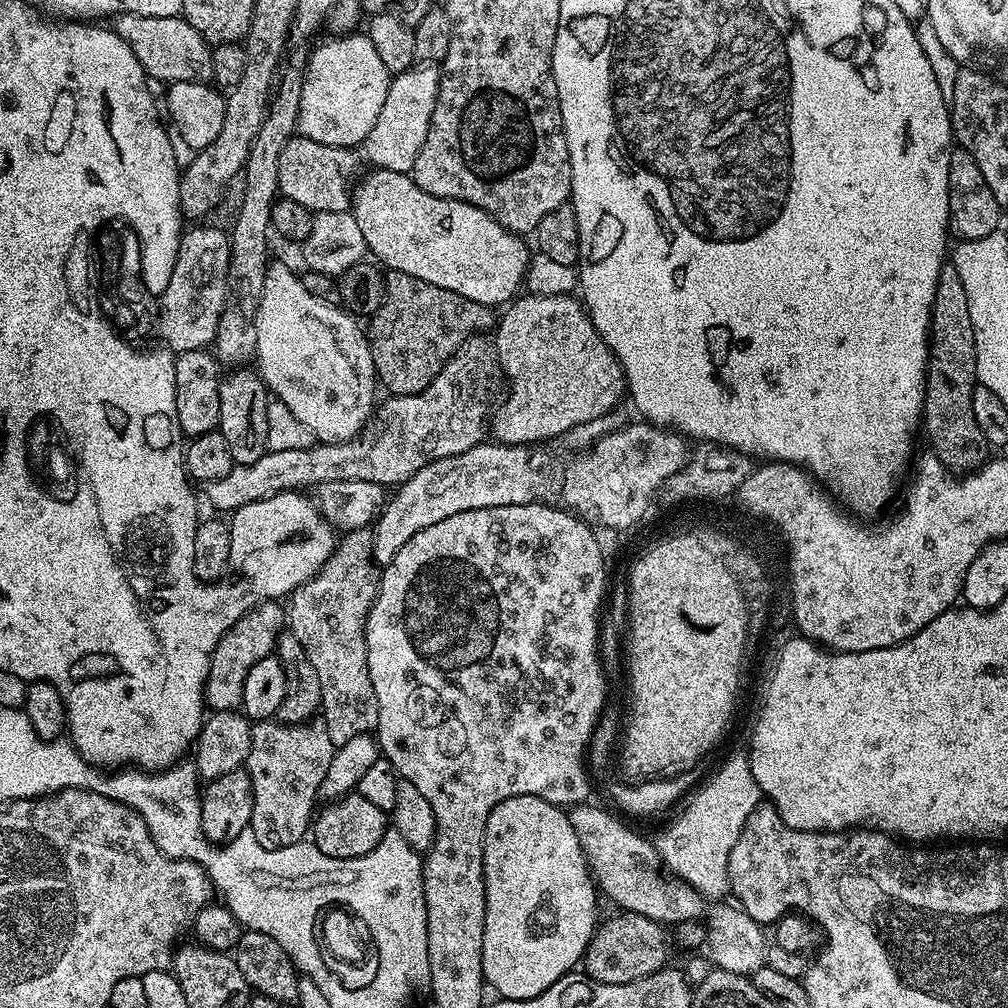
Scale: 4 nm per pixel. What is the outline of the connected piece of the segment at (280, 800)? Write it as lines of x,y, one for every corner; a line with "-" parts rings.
320,718
306,724
261,720
251,725
251,732
252,745
246,763
254,794
250,831
258,838
258,846
266,850
299,844
309,835
318,808
319,787
330,769
334,753
330,734
326,734

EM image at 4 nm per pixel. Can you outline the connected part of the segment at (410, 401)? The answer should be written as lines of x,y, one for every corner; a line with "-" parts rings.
476,334
461,344
426,390
409,396
392,396
384,405
381,403
360,435
340,444
316,442
302,450
267,451
258,462
233,464
226,478
203,485
205,498
218,511
231,514
275,492
300,490
310,484
361,480
399,486
432,460
470,450
485,439
490,413
502,392
500,361
493,345
484,339
483,335

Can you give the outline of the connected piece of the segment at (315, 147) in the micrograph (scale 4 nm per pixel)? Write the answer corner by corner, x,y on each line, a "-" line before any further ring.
299,134
293,136
282,150
282,158
278,158
279,195
283,199
298,202
298,206
306,206
313,214
349,211
352,202
350,185
353,183
352,171
356,168
356,154
350,148
326,146

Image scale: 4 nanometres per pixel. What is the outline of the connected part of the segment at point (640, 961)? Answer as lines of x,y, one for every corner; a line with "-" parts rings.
633,912
616,915
620,916
605,924
603,921
593,932
582,957
583,975
603,984
629,984
635,980
645,980
669,967
668,955
672,952
672,944
668,941
669,929
665,925

